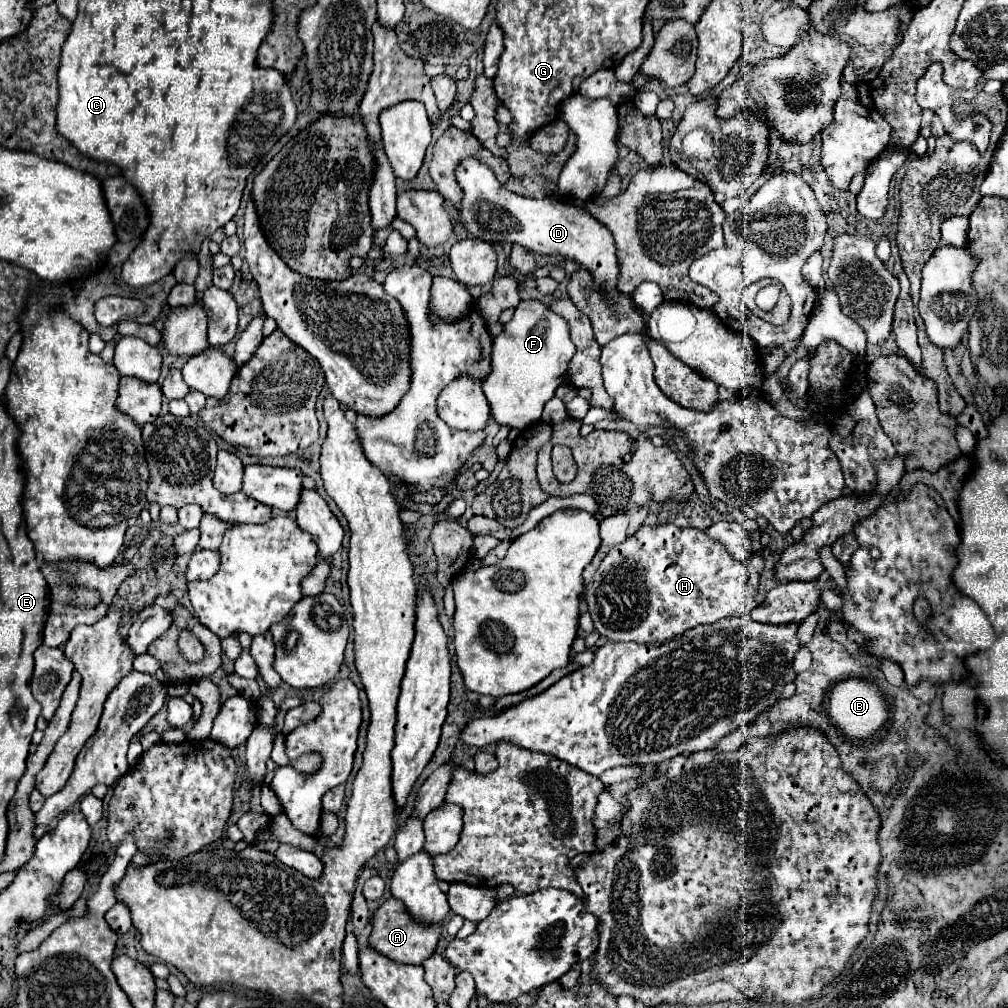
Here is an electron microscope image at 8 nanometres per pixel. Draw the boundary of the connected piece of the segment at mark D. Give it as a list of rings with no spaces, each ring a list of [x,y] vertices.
[[[464,158],[464,162],[456,166],[456,182],[462,188],[456,222],[464,226],[468,234],[492,244],[510,242],[522,244],[538,254],[560,254],[566,260],[590,270],[596,286],[608,294],[608,300],[612,298],[610,292],[616,288],[618,278],[614,238],[606,226],[588,214],[588,210],[564,204],[560,196],[548,196],[542,200],[518,196],[506,190],[496,180],[492,170],[474,158]]]

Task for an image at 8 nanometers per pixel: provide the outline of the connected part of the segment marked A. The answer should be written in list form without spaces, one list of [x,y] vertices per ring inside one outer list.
[[[390,898],[380,904],[378,912],[374,914],[372,926],[374,930],[370,934],[368,944],[386,958],[400,964],[422,964],[428,956],[434,954],[442,936],[442,926],[420,926],[420,922],[412,922],[412,918],[408,918],[408,910],[404,910],[404,904],[396,898]]]

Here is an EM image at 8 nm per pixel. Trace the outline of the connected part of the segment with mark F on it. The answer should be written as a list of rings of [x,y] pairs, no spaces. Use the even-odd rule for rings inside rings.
[[[536,300],[520,302],[512,320],[504,324],[502,332],[492,342],[492,370],[482,380],[482,390],[490,404],[492,418],[500,426],[514,430],[524,430],[540,422],[544,404],[562,384],[575,353],[568,322],[562,316],[550,312],[546,304]]]

